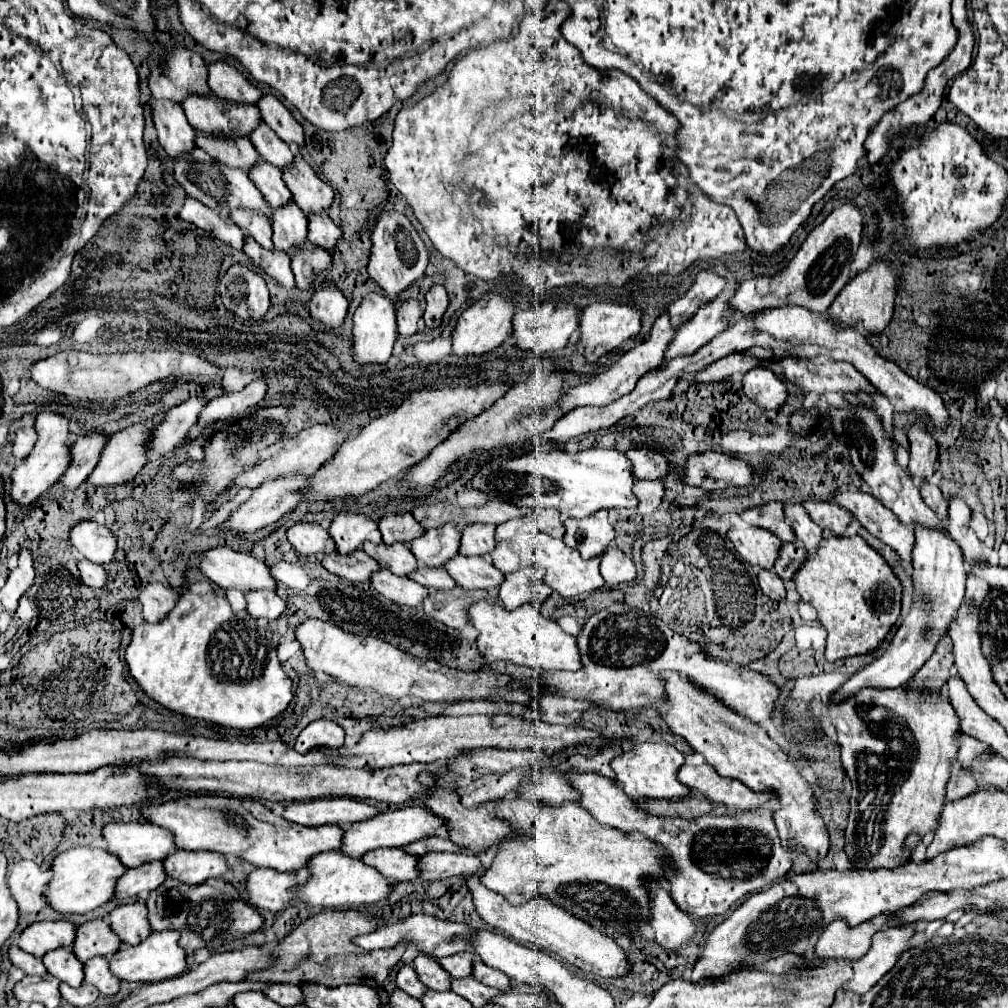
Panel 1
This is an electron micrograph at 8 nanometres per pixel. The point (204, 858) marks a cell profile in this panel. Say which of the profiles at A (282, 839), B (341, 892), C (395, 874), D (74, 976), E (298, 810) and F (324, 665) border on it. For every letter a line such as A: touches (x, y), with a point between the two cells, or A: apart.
A: touches (202, 850)
B: apart
C: apart
D: apart
E: apart
F: apart

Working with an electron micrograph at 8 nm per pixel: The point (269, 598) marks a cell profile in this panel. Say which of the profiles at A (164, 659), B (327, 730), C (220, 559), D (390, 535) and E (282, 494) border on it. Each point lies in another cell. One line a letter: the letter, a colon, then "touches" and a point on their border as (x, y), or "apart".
A: touches (249, 615)
B: apart
C: touches (261, 589)
D: apart
E: apart

